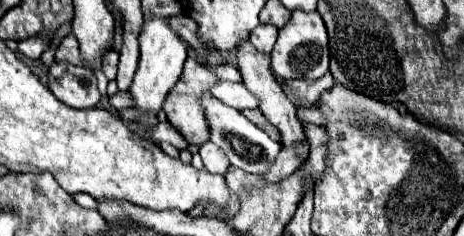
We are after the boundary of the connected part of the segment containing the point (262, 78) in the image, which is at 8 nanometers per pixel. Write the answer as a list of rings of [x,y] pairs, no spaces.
[[[243,42],[237,50],[237,58],[239,58],[239,72],[243,76],[243,84],[247,86],[247,90],[251,94],[255,94],[255,98],[259,98],[259,108],[263,110],[265,118],[279,128],[279,134],[281,134],[281,148],[285,146],[295,146],[297,142],[303,142],[305,140],[305,132],[303,132],[303,126],[301,122],[297,120],[295,116],[295,106],[291,104],[291,100],[285,96],[283,88],[279,86],[277,78],[273,76],[271,72],[271,66],[269,66],[269,54],[261,54],[259,50],[255,50],[251,44]]]

